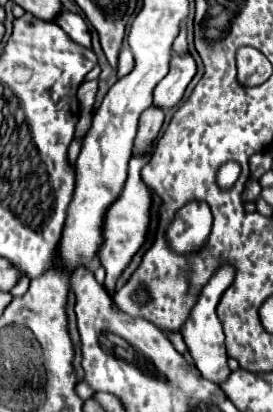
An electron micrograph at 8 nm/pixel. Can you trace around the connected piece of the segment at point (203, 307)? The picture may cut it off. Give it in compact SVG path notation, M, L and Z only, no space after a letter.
M220 269L220 271L204 285L202 293L198 293L198 301L196 301L196 305L192 307L190 317L186 319L186 325L182 325L182 329L180 329L180 333L182 333L182 337L184 337L184 343L186 343L186 347L188 347L188 353L190 353L192 359L194 359L194 365L198 367L198 371L202 373L202 377L208 379L208 381L212 381L212 383L222 383L222 381L228 377L228 373L230 373L228 363L226 363L228 357L226 357L226 349L224 349L222 323L220 323L220 319L218 319L218 315L216 315L216 305L218 305L222 293L230 287L232 279L234 279L234 273L232 273L232 271Z

